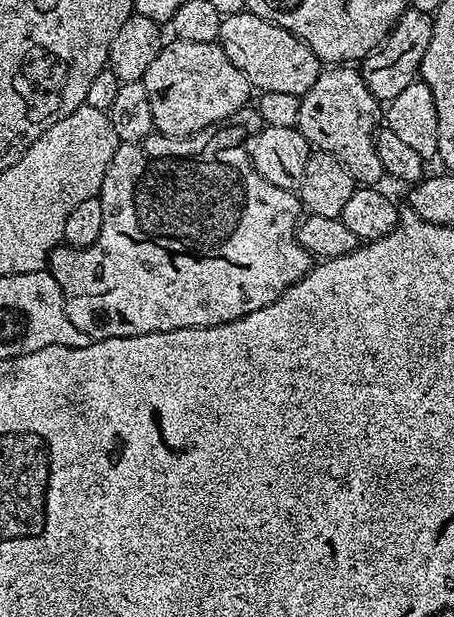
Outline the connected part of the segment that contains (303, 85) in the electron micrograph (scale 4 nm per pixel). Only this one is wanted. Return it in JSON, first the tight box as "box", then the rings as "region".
{"box":[222,24,319,100],"region":[[[256,24],[249,32],[233,32],[222,39],[222,57],[227,59],[241,76],[245,76],[252,91],[276,94],[279,100],[303,98],[319,82],[319,62],[310,49],[302,50],[300,43],[290,34],[266,24]]]}

